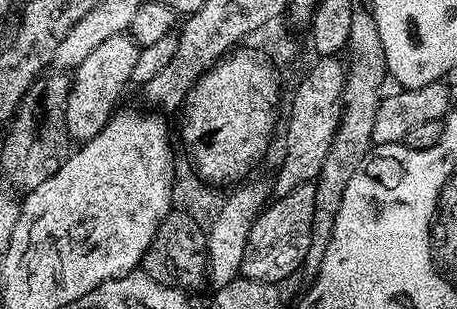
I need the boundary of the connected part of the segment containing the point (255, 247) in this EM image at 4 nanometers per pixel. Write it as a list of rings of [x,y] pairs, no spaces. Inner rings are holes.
[[[308,182],[295,188],[295,192],[287,192],[287,196],[277,198],[266,205],[249,233],[240,277],[281,284],[302,269],[311,241],[312,217],[316,210],[315,196],[315,185]]]

